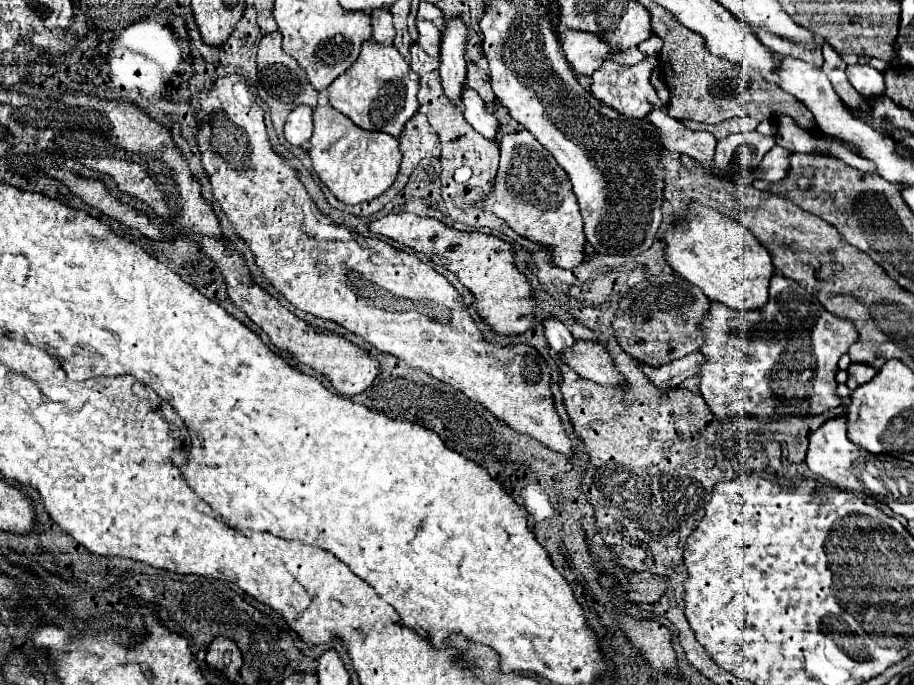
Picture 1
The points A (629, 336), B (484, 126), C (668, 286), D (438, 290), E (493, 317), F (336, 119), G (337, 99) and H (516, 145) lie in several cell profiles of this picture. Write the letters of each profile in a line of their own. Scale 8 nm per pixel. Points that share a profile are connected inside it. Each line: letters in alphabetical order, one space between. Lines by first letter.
A C
B
D
E
F
G
H

